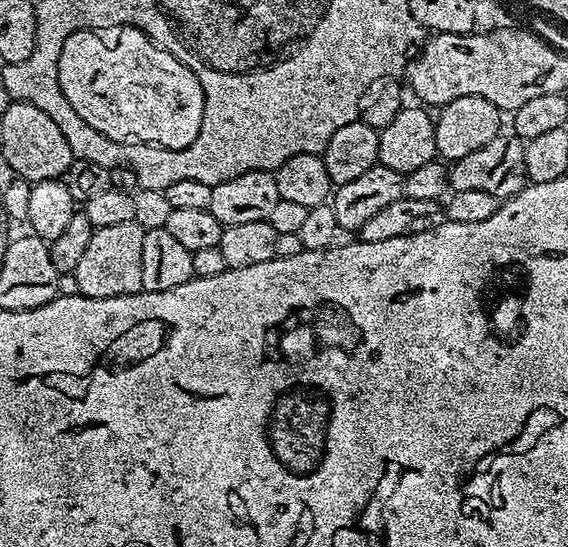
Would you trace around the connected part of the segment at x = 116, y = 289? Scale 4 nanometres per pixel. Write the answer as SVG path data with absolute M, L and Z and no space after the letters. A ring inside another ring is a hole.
M135 220L121 222L118 226L95 229L78 262L75 278L81 296L114 298L144 291L142 286L142 238L145 230Z

